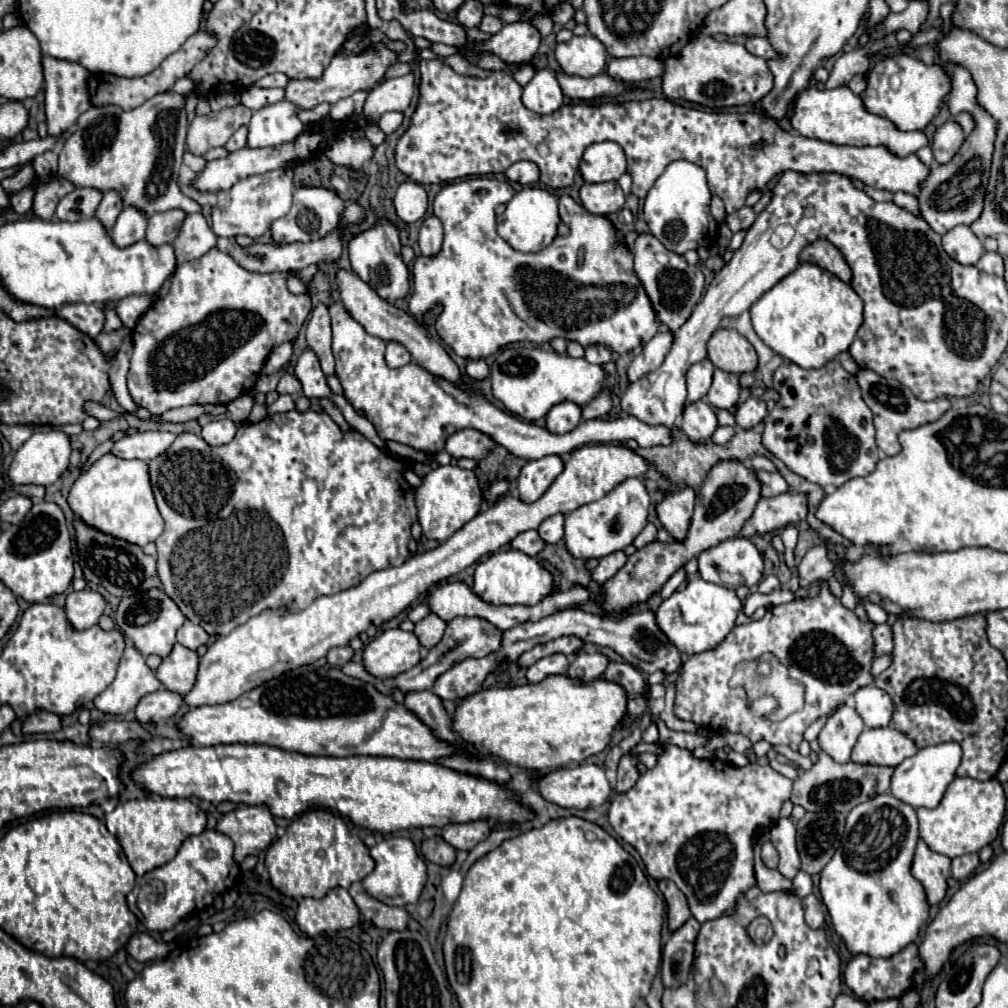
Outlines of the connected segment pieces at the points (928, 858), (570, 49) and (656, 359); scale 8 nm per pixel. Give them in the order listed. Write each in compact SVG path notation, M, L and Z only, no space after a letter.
M920 840L912 862L912 876L924 886L928 902L938 904L948 888L946 880L950 876L950 858L932 852L926 842Z
M592 34L572 36L568 42L562 42L562 44L556 46L556 60L560 62L560 68L566 74L576 74L576 76L582 76L582 78L590 78L590 76L600 74L606 68L606 48Z
M660 330L660 332L644 346L644 352L632 360L632 364L630 364L630 368L628 368L628 380L634 382L634 380L646 376L648 372L656 370L656 368L664 362L668 350L672 348L672 338L674 338L674 334L672 334L670 330Z

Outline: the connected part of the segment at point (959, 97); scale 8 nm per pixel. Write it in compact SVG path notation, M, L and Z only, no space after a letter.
M952 64L952 90L948 96L948 108L950 112L968 112L976 126L970 132L970 136L964 140L958 154L948 164L938 164L930 170L930 176L922 184L922 192L918 196L920 210L924 220L930 224L930 228L938 234L946 234L958 224L970 226L980 214L982 214L982 202L988 186L988 174L990 174L990 162L994 152L994 138L996 138L996 120L976 102L976 84L974 78L964 66Z

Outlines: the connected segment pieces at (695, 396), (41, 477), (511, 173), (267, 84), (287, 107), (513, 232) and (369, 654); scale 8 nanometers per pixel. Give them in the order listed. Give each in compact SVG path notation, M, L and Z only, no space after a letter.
M702 360L690 366L686 374L686 384L688 384L688 402L698 402L706 396L710 384L712 384L712 372L714 366L710 360Z
M48 430L48 432L34 432L16 452L14 462L10 464L8 476L14 484L40 484L40 486L50 486L54 484L62 472L68 468L70 460L70 436L64 434L62 430Z
M522 160L522 162L516 162L512 164L508 170L506 170L506 176L510 182L518 182L522 186L530 186L530 184L536 184L538 178L540 178L540 170L534 162L530 160Z
M268 74L260 78L260 82L254 82L258 88L284 88L288 84L288 78L284 74Z
M282 100L254 112L248 124L248 148L266 148L292 142L306 126L296 116L296 104Z
M522 188L506 204L506 210L498 216L498 234L520 252L540 252L556 238L556 228L560 224L558 198L544 188Z
M386 630L364 648L364 666L376 678L392 678L420 660L420 642L414 632Z

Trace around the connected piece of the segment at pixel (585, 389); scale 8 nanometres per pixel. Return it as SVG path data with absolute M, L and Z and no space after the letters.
M506 348L508 350L502 350L490 368L492 394L508 412L530 422L544 418L548 410L560 402L576 402L578 406L592 402L600 394L608 376L604 366L590 364L586 358L572 358L568 354L558 354L554 350L548 352L542 348Z

